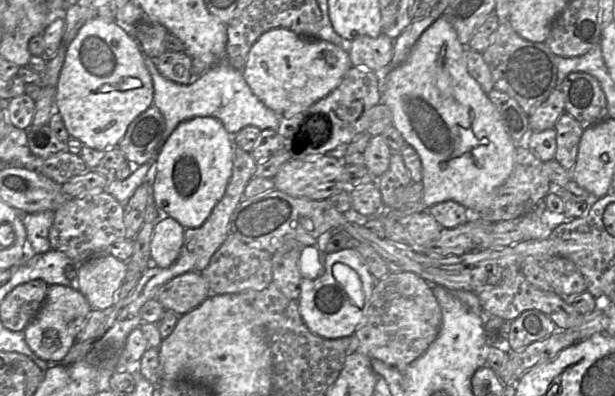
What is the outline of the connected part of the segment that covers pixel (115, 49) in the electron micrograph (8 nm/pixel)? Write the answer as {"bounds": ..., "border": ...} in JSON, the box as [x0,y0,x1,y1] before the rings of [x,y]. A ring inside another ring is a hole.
{"bounds":[55,19,154,152],"border":[[[93,19],[86,22],[78,31],[76,37],[69,44],[62,69],[59,74],[55,93],[55,109],[60,113],[70,137],[79,140],[84,146],[104,152],[112,147],[117,147],[124,137],[130,123],[140,114],[153,105],[154,89],[149,70],[145,64],[143,51],[135,37],[130,36],[116,21]]]}

